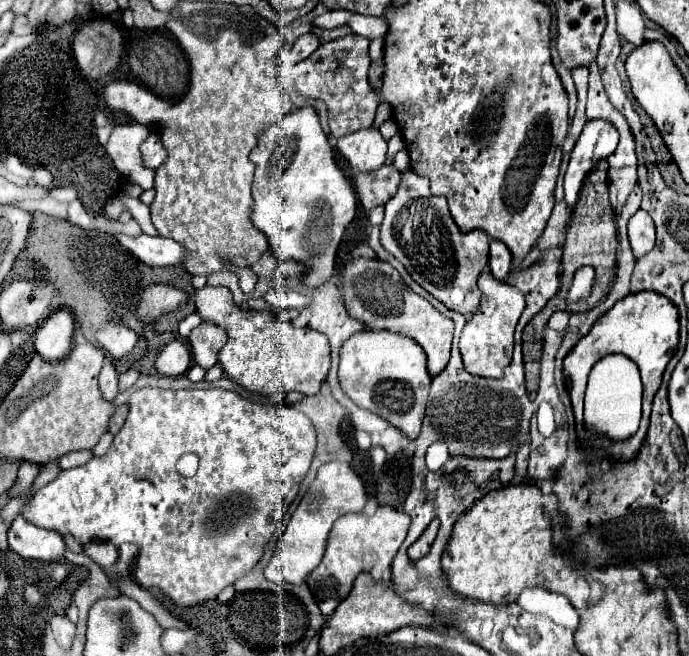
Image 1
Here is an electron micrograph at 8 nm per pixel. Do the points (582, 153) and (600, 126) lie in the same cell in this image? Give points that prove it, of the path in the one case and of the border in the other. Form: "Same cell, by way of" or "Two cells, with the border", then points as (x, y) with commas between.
Same cell, by way of (593, 133)

